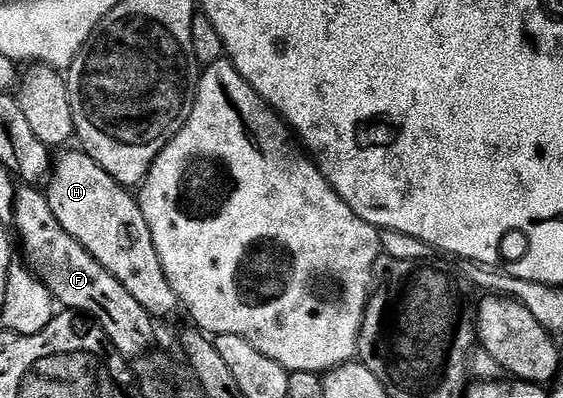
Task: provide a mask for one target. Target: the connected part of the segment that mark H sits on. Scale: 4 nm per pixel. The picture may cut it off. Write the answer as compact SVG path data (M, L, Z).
M79 149L54 160L53 170L45 183L46 187L45 202L49 205L53 217L61 221L65 233L73 236L118 283L123 285L129 291L129 297L137 301L137 305L141 305L151 317L171 315L175 307L177 311L180 306L179 298L175 296L165 277L163 266L157 257L157 249L153 245L153 237L149 233L149 225L141 213L136 196L130 190L117 182L95 159Z

